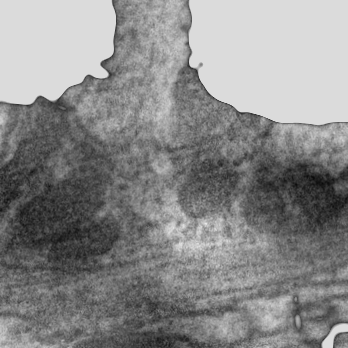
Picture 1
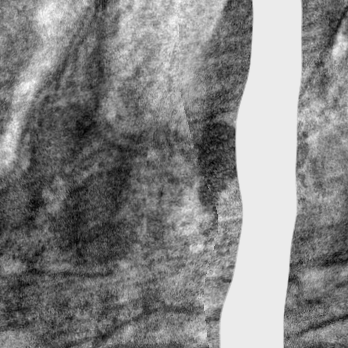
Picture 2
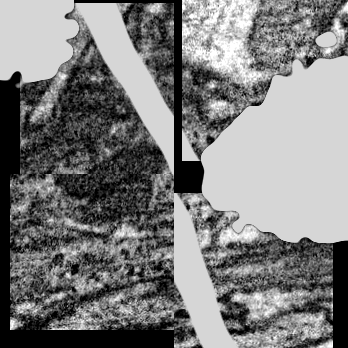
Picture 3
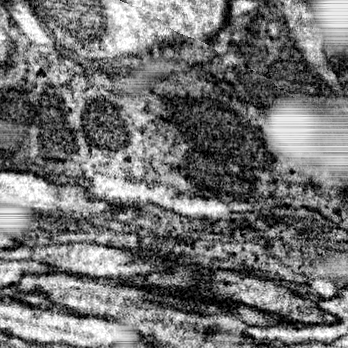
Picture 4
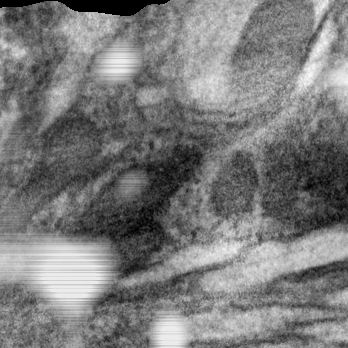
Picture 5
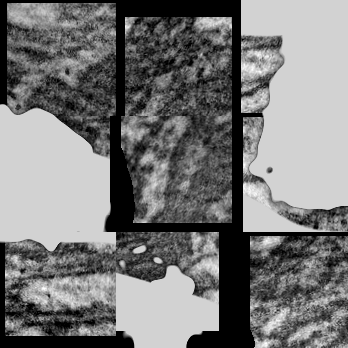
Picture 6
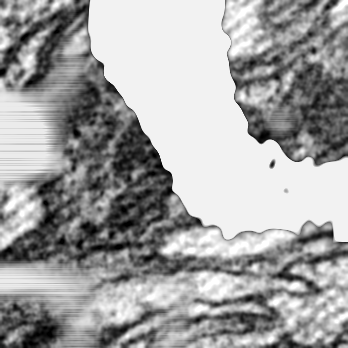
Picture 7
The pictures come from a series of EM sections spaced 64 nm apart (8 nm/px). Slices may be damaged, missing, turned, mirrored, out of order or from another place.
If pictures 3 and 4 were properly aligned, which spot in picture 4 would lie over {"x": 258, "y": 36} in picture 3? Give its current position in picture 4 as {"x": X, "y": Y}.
{"x": 105, "y": 26}

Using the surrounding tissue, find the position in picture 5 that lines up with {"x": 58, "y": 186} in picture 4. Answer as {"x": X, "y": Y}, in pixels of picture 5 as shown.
{"x": 285, "y": 247}

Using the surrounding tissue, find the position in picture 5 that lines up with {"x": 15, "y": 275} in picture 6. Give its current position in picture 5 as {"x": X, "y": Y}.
{"x": 113, "y": 320}

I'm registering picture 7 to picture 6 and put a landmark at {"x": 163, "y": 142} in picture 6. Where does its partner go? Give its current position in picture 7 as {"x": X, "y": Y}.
{"x": 7, "y": 80}

